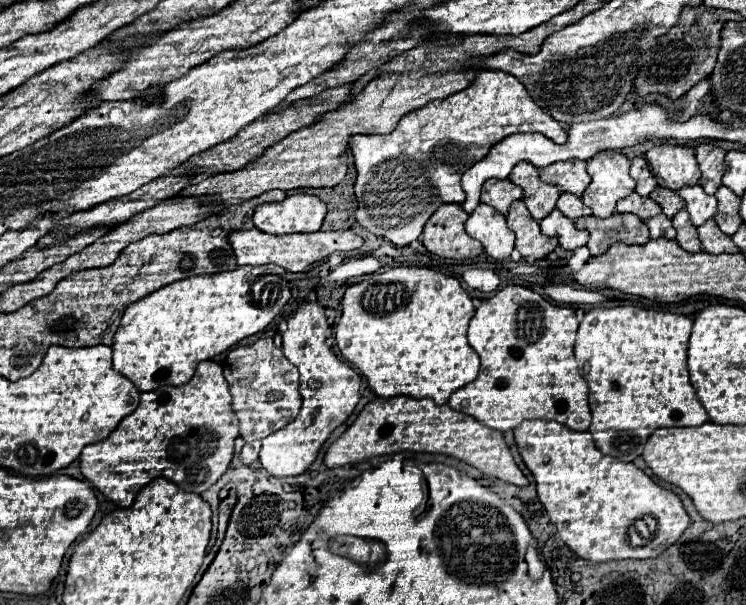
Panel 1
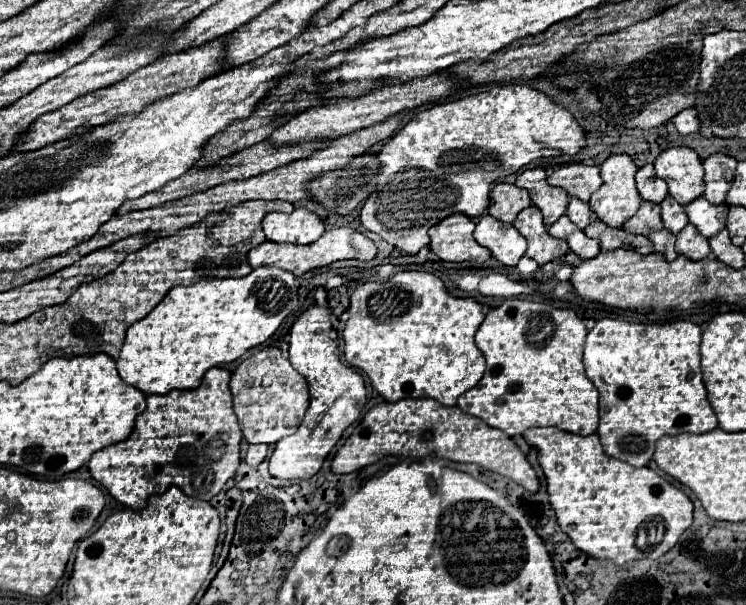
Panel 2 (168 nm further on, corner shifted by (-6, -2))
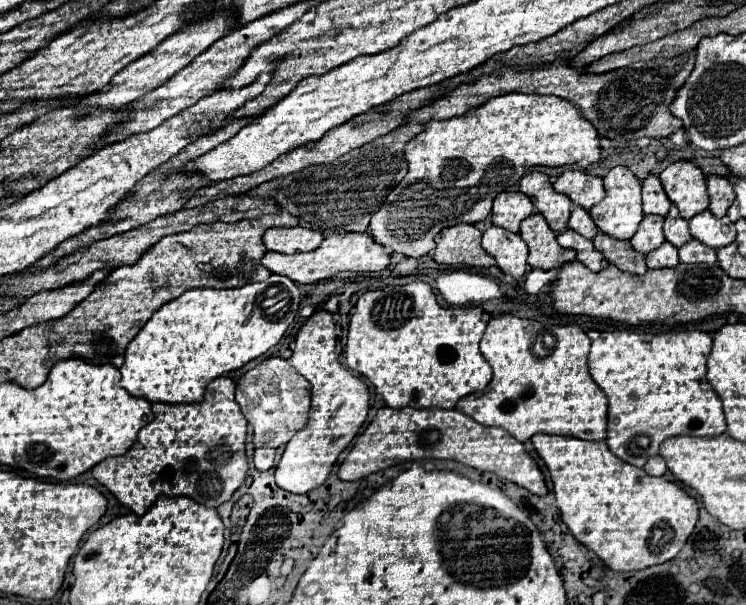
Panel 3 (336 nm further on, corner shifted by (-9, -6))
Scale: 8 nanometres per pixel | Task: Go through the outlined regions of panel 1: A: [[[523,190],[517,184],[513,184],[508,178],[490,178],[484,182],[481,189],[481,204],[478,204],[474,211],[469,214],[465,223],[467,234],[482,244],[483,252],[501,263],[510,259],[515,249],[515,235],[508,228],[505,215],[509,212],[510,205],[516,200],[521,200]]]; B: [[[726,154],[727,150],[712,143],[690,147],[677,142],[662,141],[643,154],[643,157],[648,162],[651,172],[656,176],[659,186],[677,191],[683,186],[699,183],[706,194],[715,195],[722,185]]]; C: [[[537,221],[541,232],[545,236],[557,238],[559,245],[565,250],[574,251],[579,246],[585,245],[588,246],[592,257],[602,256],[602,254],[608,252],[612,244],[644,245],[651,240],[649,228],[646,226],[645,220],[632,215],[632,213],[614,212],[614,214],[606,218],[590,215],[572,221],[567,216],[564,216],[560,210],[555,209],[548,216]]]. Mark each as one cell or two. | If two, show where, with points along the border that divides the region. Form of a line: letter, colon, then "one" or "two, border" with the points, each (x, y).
A: two, border (481, 203), (491, 205), (504, 215)
B: two, border (695, 147), (694, 157), (700, 172), (699, 182)
C: two, border (575, 221), (574, 224), (577, 228), (583, 228), (588, 233), (585, 245)

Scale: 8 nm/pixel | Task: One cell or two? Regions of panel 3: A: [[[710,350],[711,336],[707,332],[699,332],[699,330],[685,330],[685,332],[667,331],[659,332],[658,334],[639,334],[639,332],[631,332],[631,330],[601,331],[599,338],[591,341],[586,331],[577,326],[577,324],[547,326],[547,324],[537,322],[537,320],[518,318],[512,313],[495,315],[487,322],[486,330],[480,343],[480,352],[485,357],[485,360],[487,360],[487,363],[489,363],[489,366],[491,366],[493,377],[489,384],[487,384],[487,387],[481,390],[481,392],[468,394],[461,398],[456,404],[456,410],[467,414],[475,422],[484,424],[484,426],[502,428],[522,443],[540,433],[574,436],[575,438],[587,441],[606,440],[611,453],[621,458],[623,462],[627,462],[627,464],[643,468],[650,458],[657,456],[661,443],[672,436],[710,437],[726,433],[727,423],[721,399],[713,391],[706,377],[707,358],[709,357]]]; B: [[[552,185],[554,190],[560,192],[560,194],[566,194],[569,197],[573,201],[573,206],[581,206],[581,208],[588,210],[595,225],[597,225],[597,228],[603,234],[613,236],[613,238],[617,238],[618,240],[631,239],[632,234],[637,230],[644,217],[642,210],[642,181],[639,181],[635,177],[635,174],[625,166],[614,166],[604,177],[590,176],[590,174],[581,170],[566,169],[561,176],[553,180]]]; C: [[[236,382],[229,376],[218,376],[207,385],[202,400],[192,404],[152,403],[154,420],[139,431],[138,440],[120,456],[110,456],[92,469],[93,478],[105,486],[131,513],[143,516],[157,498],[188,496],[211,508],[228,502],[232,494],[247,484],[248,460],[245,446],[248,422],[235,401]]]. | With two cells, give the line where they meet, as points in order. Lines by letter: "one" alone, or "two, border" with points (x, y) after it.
A: two, border (591, 341), (587, 355), (587, 369), (590, 377), (607, 400), (606, 439)
B: two, border (602, 177), (604, 195), (588, 211)
C: one

